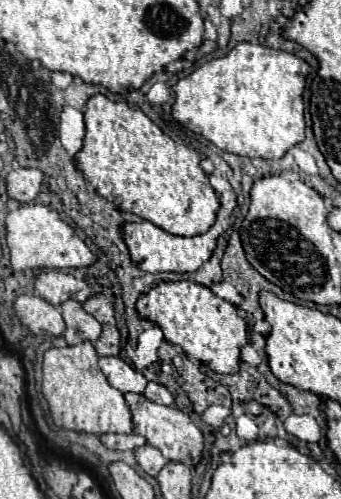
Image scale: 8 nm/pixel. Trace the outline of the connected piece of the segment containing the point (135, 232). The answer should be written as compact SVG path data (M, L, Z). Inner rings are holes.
M232 189L224 191L216 223L204 235L196 235L196 237L178 237L178 235L166 233L164 229L156 227L150 221L144 221L144 223L126 223L124 225L124 241L126 241L128 249L130 249L130 257L132 257L134 265L138 265L138 269L142 269L146 273L160 273L160 271L188 273L188 271L198 271L212 257L212 253L216 249L218 237L228 231L230 215L232 215L236 203L238 203L236 201L236 193Z

